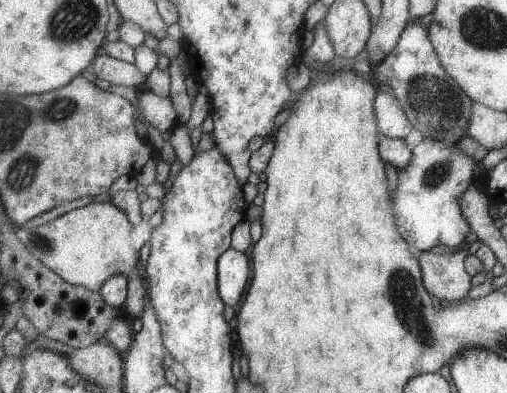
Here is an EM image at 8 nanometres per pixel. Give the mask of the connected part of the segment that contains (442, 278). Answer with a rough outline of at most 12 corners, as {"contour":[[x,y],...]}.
{"contour":[[469,245],[450,255],[423,251],[426,292],[442,304],[464,298],[470,277],[462,260]]}

